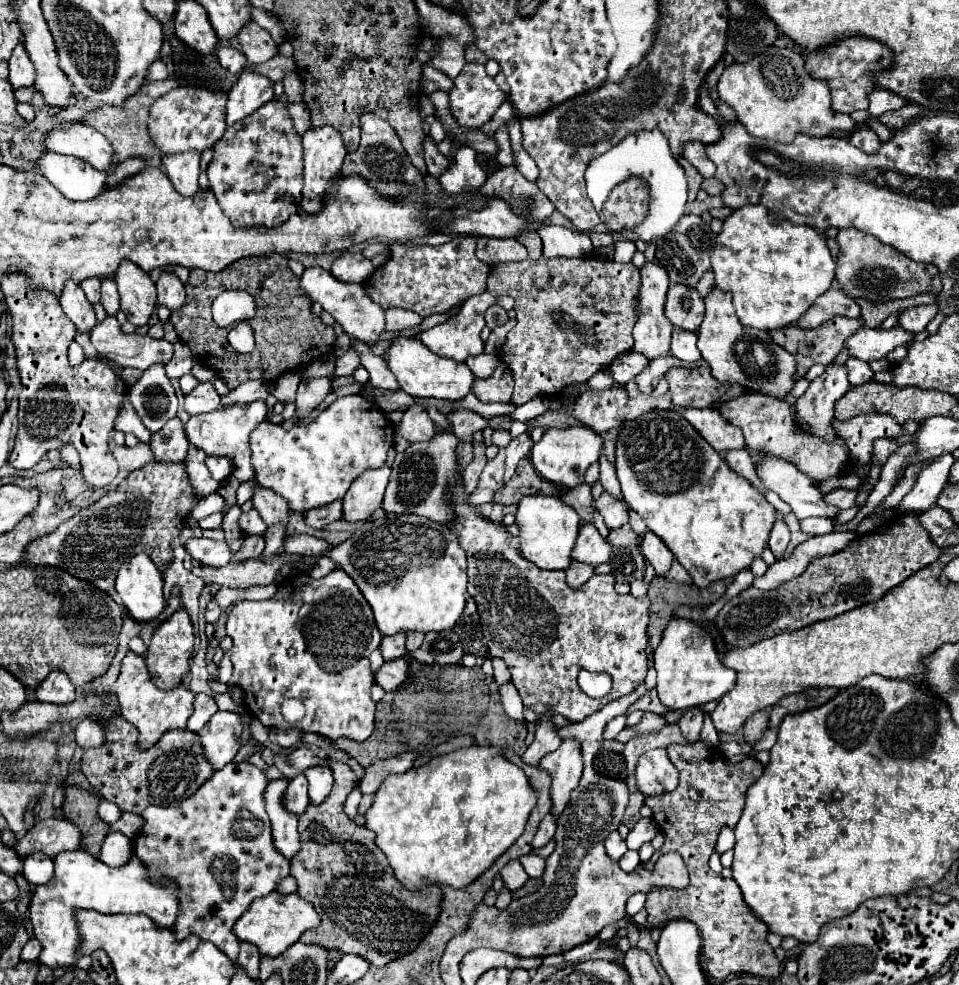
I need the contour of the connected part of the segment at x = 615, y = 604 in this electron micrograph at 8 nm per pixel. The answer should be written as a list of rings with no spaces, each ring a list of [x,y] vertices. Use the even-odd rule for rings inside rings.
[[[458,479],[454,489],[450,489],[450,499],[456,509],[458,521],[450,527],[454,535],[458,535],[460,547],[468,551],[468,593],[476,601],[480,613],[480,625],[484,639],[488,641],[488,655],[502,659],[510,673],[512,683],[518,689],[524,707],[532,709],[538,717],[542,717],[548,707],[550,715],[562,715],[570,723],[578,723],[584,717],[598,711],[608,701],[616,701],[624,695],[630,695],[644,679],[648,671],[646,659],[646,627],[650,619],[650,599],[644,595],[636,599],[632,595],[620,595],[614,591],[612,575],[594,575],[582,589],[570,589],[566,585],[564,571],[542,571],[536,569],[530,561],[526,561],[518,547],[518,537],[510,535],[504,525],[482,519],[476,509],[468,503],[468,495],[464,495],[462,481]],[[580,669],[608,673],[612,677],[612,691],[602,699],[590,699],[578,687],[576,677]]]

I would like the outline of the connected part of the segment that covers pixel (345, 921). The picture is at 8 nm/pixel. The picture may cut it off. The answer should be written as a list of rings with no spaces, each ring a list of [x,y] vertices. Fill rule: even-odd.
[[[332,761],[332,773],[334,773],[334,787],[328,799],[314,807],[310,805],[304,815],[298,817],[298,833],[302,849],[296,857],[292,857],[292,877],[298,881],[298,895],[306,901],[310,901],[320,915],[320,925],[316,929],[306,931],[300,941],[306,945],[320,945],[324,949],[336,949],[340,953],[352,953],[358,957],[364,957],[372,965],[386,965],[410,951],[414,951],[420,943],[420,939],[430,931],[434,925],[438,913],[440,913],[440,887],[430,885],[426,891],[406,891],[392,875],[390,865],[384,857],[384,853],[374,845],[374,833],[366,827],[358,827],[354,821],[350,821],[342,809],[348,793],[358,785],[356,775],[346,763]]]

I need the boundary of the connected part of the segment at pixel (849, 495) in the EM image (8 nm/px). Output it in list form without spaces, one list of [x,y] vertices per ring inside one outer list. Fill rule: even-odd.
[[[834,489],[828,493],[826,501],[838,509],[850,509],[856,505],[858,499],[858,489]]]

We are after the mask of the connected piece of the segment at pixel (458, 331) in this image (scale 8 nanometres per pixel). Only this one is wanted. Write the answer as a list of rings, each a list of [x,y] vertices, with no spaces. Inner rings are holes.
[[[488,291],[480,293],[480,295],[474,295],[474,297],[468,297],[464,301],[464,305],[460,307],[458,315],[454,315],[452,319],[448,319],[446,323],[440,323],[436,327],[430,327],[428,331],[422,331],[416,335],[418,341],[422,341],[432,353],[440,355],[440,357],[448,357],[448,359],[454,359],[458,363],[464,363],[466,357],[470,355],[478,355],[484,351],[484,343],[480,339],[480,331],[484,329],[484,313],[490,305],[496,303],[496,297],[490,295]]]

